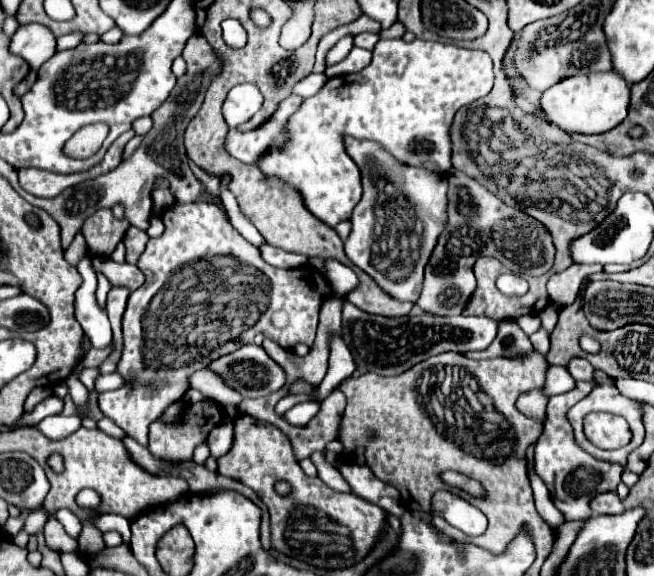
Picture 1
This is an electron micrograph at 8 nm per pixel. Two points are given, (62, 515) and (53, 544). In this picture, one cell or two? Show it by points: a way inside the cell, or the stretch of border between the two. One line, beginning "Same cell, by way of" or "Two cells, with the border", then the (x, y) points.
Two cells, with the border (54, 516), (61, 522), (61, 525), (64, 527), (64, 530), (72, 538), (77, 539)

